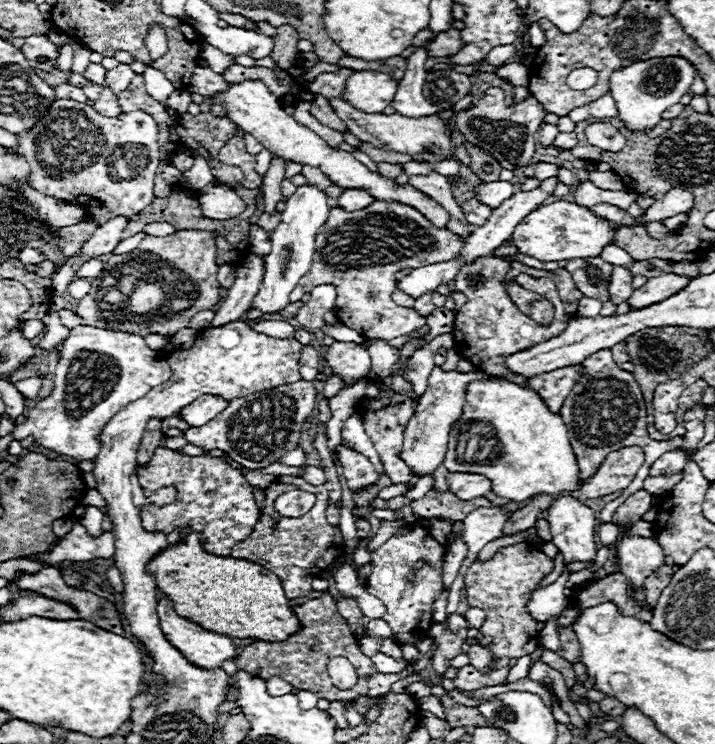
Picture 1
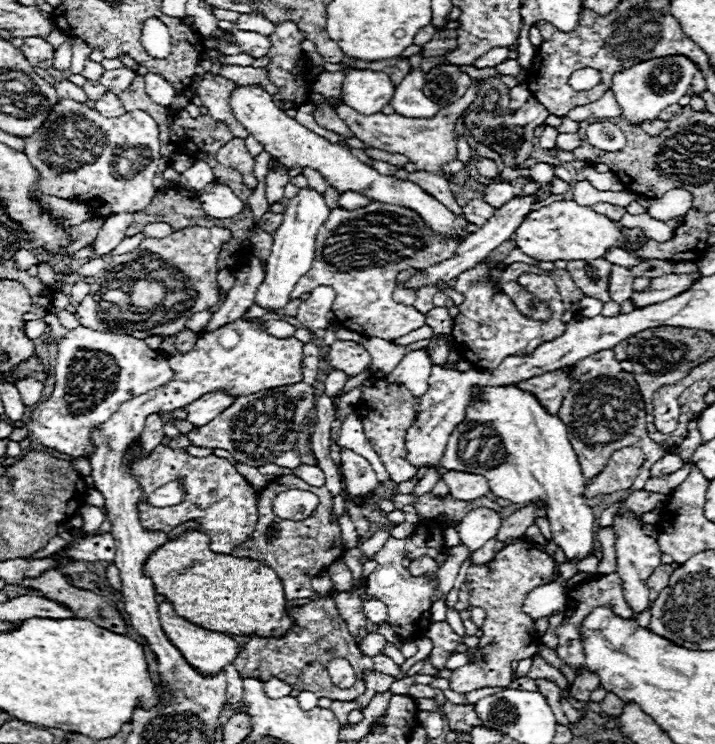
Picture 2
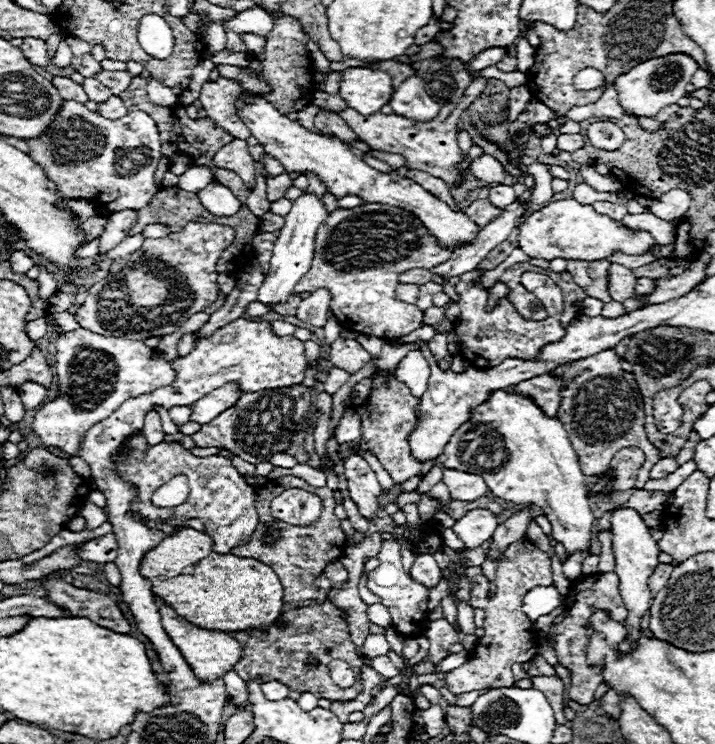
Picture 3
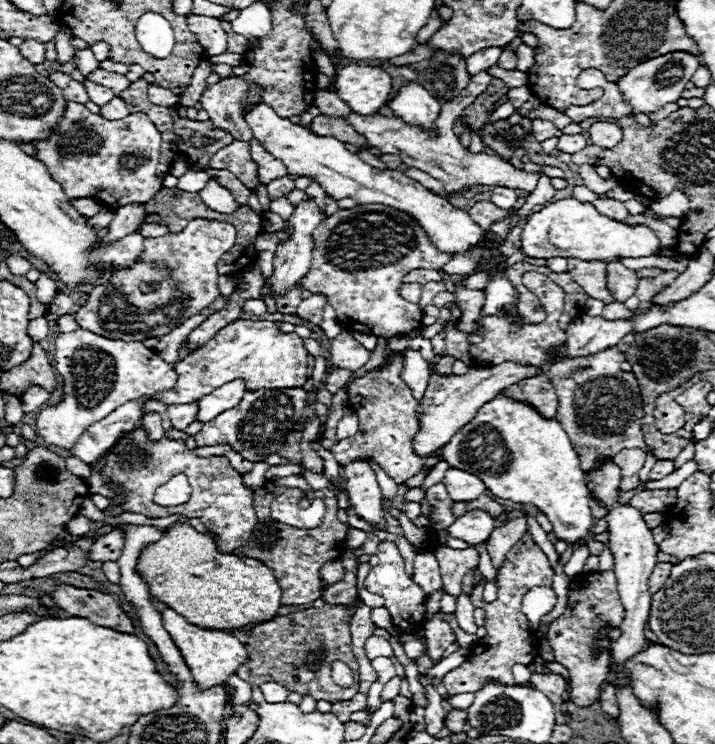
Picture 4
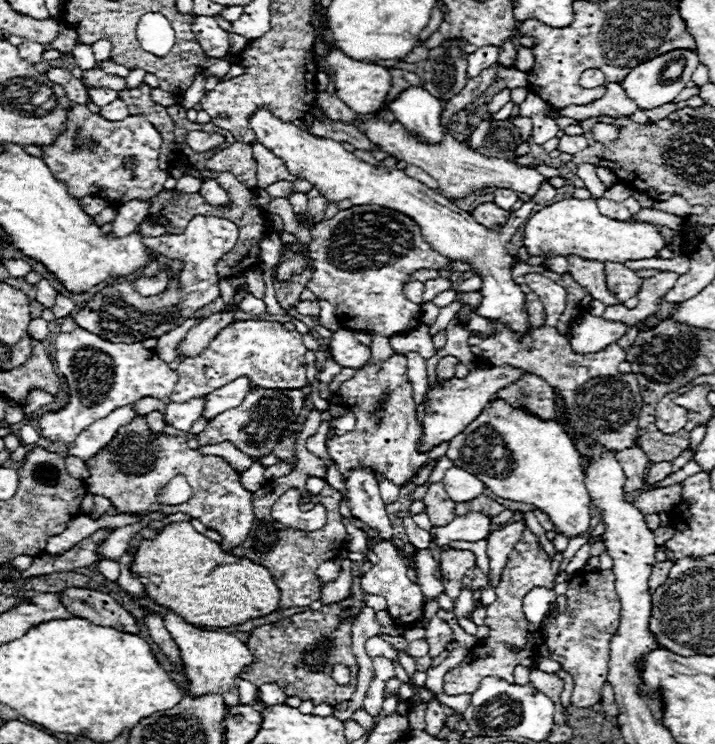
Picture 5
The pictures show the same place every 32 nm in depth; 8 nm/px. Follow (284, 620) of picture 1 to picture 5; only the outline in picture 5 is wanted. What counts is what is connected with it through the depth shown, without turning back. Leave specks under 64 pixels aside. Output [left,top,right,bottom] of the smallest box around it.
[132,522,280,628]

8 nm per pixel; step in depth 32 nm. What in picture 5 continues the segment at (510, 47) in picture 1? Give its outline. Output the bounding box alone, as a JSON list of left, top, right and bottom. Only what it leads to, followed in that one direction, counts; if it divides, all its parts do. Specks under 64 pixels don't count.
[466,46,500,78]

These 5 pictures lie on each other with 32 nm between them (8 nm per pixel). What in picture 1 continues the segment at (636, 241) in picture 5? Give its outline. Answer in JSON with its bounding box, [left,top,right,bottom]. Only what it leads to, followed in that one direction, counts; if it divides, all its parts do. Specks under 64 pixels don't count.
[512,202,614,262]

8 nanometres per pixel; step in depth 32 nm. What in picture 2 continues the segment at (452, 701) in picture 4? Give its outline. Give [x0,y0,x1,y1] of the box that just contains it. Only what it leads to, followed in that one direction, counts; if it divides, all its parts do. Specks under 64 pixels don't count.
[464,687,506,704]

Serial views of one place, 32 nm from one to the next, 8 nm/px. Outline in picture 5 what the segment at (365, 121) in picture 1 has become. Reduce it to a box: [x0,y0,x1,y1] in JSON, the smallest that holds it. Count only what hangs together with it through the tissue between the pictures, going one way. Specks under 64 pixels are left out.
[352,64,544,200]

